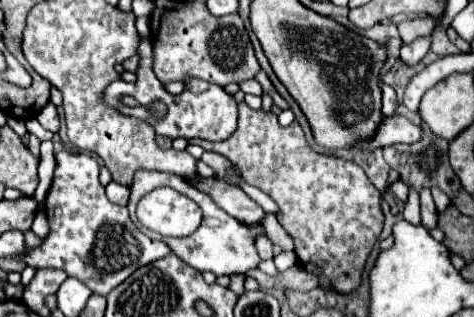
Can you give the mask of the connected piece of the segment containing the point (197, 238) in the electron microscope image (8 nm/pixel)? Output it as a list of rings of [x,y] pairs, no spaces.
[[[138,170],[136,176],[134,176],[134,182],[130,186],[132,190],[132,198],[128,202],[128,210],[130,210],[130,218],[134,224],[138,224],[136,220],[136,204],[140,202],[142,196],[146,196],[148,192],[152,192],[154,188],[158,186],[170,186],[174,190],[178,190],[180,194],[186,194],[188,198],[192,198],[194,202],[198,202],[198,206],[202,208],[202,224],[200,228],[186,236],[186,238],[164,238],[164,242],[172,248],[172,252],[182,258],[186,264],[190,264],[192,268],[200,270],[200,272],[214,272],[216,276],[232,276],[232,274],[246,274],[248,270],[256,268],[258,262],[260,262],[260,256],[256,252],[256,238],[258,234],[262,234],[262,228],[258,226],[248,226],[248,224],[242,224],[238,222],[236,218],[228,216],[222,208],[218,208],[216,202],[212,202],[212,198],[204,192],[200,192],[198,188],[192,186],[192,182],[188,182],[186,178],[182,176],[176,176],[176,174],[170,174],[170,172],[156,172],[156,170]]]

